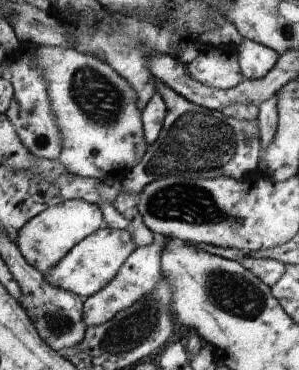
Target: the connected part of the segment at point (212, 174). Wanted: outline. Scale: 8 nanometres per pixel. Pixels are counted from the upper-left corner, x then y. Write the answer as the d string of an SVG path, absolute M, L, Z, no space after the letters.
M155 79L154 85L168 106L165 126L158 140L151 143L142 161L121 180L123 190L139 195L146 184L158 178L181 174L197 179L229 177L243 181L247 174L259 168L262 145L256 122L240 121L197 106L162 80Z

